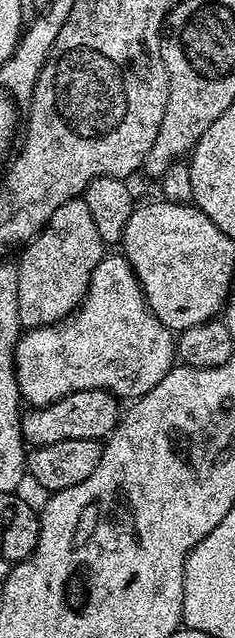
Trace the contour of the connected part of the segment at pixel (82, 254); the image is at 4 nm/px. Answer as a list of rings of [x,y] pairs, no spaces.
[[[82,199],[67,201],[50,215],[44,228],[23,246],[24,254],[18,257],[18,311],[20,324],[25,330],[41,329],[43,325],[57,325],[59,321],[72,316],[84,302],[86,291],[90,287],[90,275],[94,267],[106,255],[106,246],[102,235],[94,227],[94,218]]]

